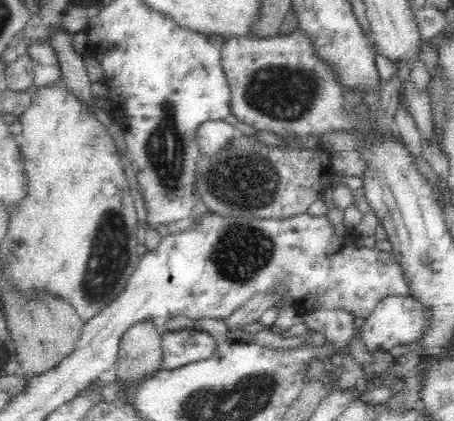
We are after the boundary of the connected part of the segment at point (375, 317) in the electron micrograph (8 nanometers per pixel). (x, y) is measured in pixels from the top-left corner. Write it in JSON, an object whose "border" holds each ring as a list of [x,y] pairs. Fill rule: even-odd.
{"border":[[[392,294],[383,299],[376,305],[375,311],[367,317],[362,330],[366,336],[366,346],[370,348],[390,348],[404,343],[412,343],[421,332],[421,323],[424,314],[422,308],[416,300],[412,300],[408,294]]]}

